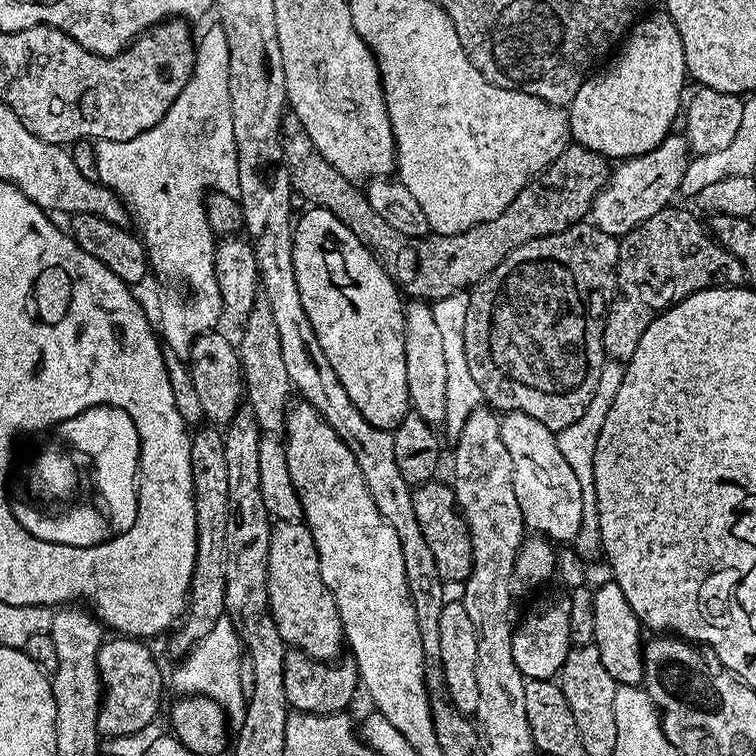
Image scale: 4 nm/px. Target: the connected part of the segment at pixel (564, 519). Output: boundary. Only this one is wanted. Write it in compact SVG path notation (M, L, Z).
M505 412L500 416L502 442L514 462L514 494L522 510L525 529L541 534L553 542L575 541L582 526L582 486L562 458L557 433L552 432L538 418L521 412Z

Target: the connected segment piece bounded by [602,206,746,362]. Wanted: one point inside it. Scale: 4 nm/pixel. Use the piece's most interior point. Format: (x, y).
(662, 261)

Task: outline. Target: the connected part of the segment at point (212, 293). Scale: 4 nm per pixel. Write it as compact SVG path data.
M212 26L205 30L204 37L201 40L199 37L196 44L196 65L190 82L186 82L174 106L170 106L170 110L154 127L126 142L95 141L99 183L112 189L126 202L134 217L134 224L136 220L135 227L148 250L151 271L173 280L176 284L185 284L193 292L189 300L184 296L168 296L160 304L159 335L167 348L183 358L189 355L192 343L204 333L213 331L220 315L225 315L226 312L218 294L218 278L214 274L214 254L218 240L212 235L210 222L206 222L204 198L210 190L235 197L240 194L234 122L230 118L229 70L230 46L226 46L226 34L219 26Z

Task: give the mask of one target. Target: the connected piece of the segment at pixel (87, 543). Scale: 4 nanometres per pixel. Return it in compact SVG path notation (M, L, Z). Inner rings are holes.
M104 406L94 416L76 414L72 424L50 432L58 438L58 444L52 446L58 450L60 462L68 464L68 488L60 488L60 492L52 492L52 496L26 506L26 526L32 536L44 538L51 548L72 548L80 552L127 533L138 518L138 494L142 490L138 484L142 438L134 436L132 430L134 426L128 426L126 412L114 412L114 406Z

